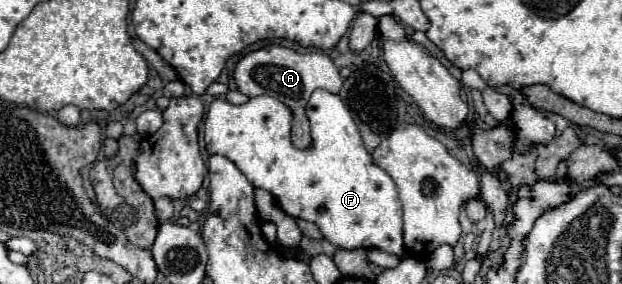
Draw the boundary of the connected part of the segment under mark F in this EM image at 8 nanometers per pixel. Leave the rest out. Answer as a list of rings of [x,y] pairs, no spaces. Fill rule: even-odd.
[[[314,90],[308,100],[308,120],[312,130],[312,148],[298,150],[290,142],[292,110],[284,102],[272,96],[256,96],[242,106],[234,106],[226,100],[216,98],[206,114],[204,142],[210,154],[226,154],[246,174],[252,186],[268,190],[288,216],[314,222],[320,228],[322,236],[336,248],[378,248],[402,258],[402,204],[396,184],[382,168],[372,162],[372,156],[366,152],[358,128],[354,126],[354,120],[340,96],[328,90]],[[320,206],[324,206],[326,212],[318,212]]]

